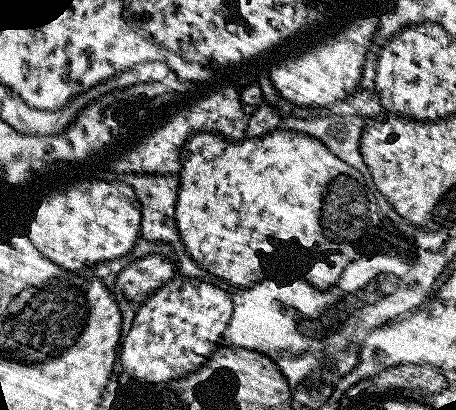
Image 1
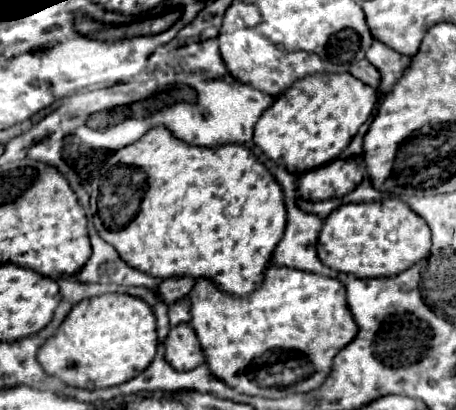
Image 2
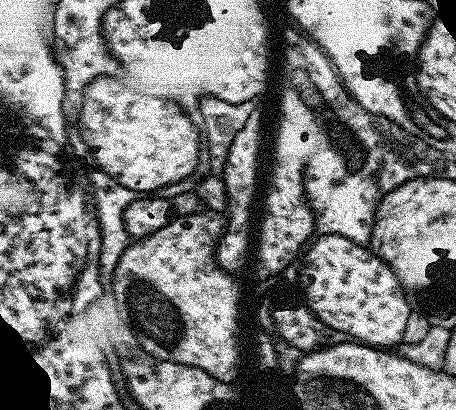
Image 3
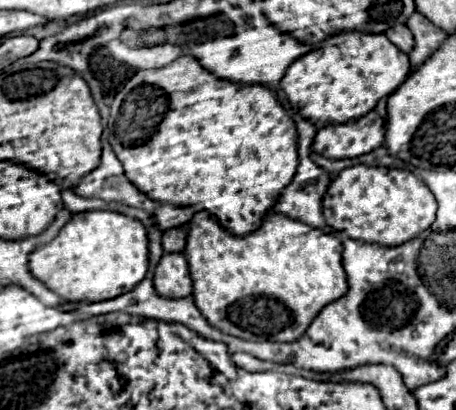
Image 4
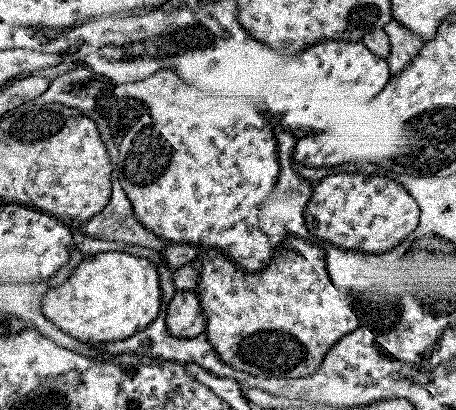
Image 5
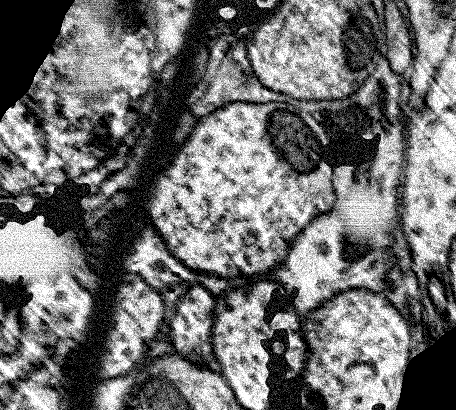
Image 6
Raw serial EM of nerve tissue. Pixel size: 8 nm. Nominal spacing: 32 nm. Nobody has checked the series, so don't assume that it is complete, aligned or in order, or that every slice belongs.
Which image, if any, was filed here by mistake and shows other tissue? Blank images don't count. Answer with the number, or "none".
none

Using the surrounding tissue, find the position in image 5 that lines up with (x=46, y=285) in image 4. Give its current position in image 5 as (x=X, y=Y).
(x=59, y=325)

